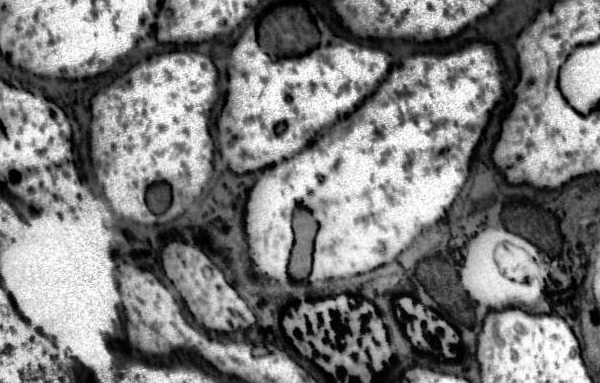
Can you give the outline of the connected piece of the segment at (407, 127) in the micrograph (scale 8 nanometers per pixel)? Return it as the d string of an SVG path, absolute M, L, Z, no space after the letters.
M473 41L445 55L411 55L391 69L383 85L419 87L415 87L415 93L373 93L355 113L335 125L327 125L323 135L301 153L265 169L251 187L245 207L245 235L251 249L251 263L261 277L279 283L287 281L287 265L295 241L291 215L297 205L307 207L319 221L309 281L351 277L393 261L421 231L437 225L451 209L467 181L469 161L489 125L491 111L507 99L505 69L499 51L485 41Z

